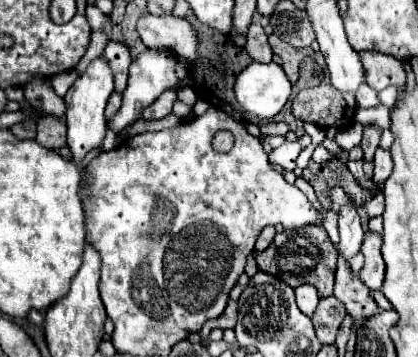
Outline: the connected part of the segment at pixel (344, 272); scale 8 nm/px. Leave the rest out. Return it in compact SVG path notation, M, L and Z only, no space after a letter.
M341 255L335 271L335 297L345 305L347 313L355 321L365 321L379 313L379 305L371 297L369 289L363 287L361 279L351 271L349 263Z

